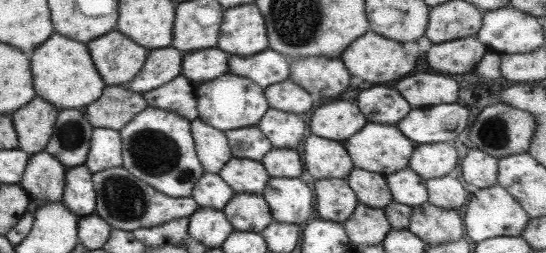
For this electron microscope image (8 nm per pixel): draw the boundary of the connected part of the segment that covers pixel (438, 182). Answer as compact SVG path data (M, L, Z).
M448 176L425 180L427 202L437 208L456 210L469 199L470 190L464 190L458 180Z

